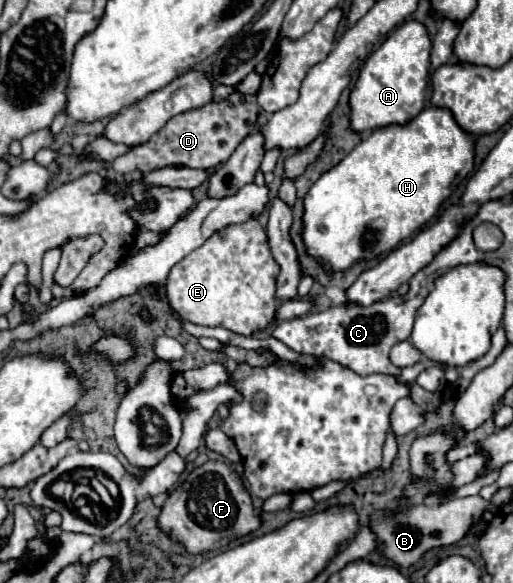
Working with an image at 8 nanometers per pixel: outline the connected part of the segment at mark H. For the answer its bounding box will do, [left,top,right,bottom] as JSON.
[304,106,474,270]

